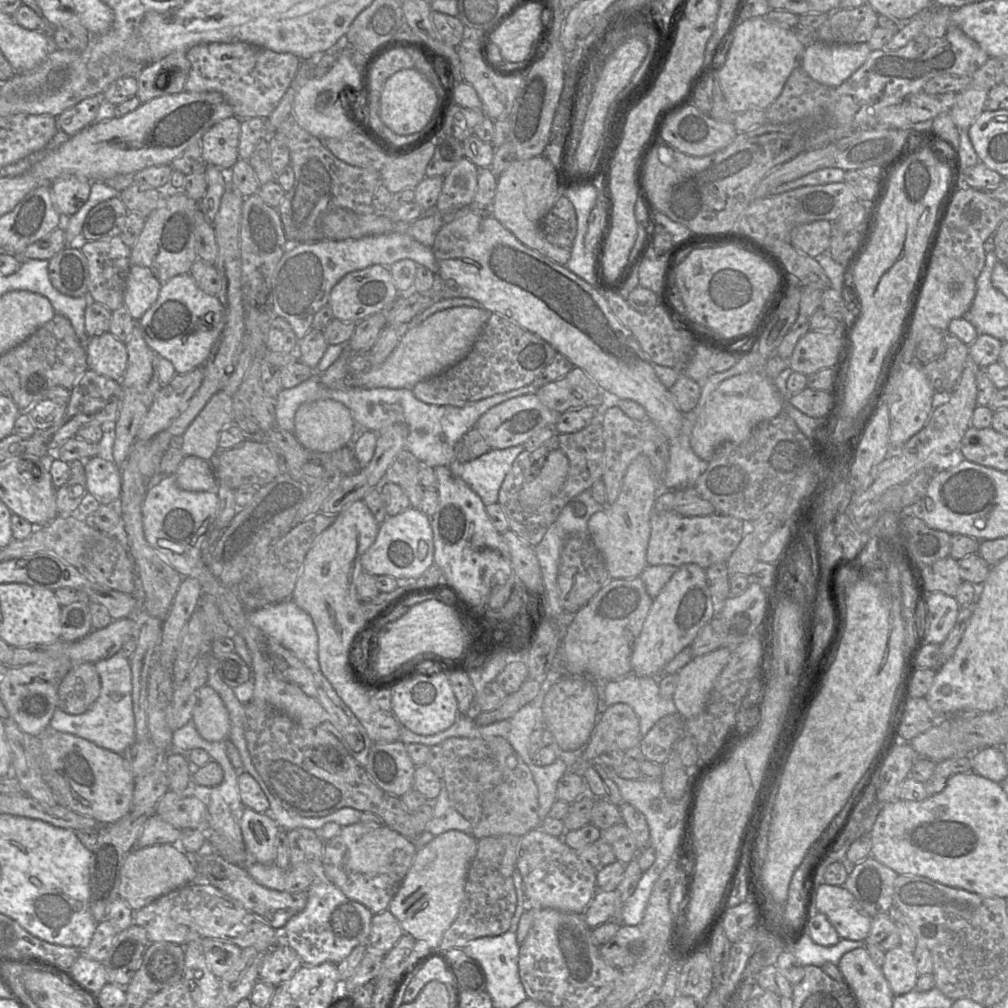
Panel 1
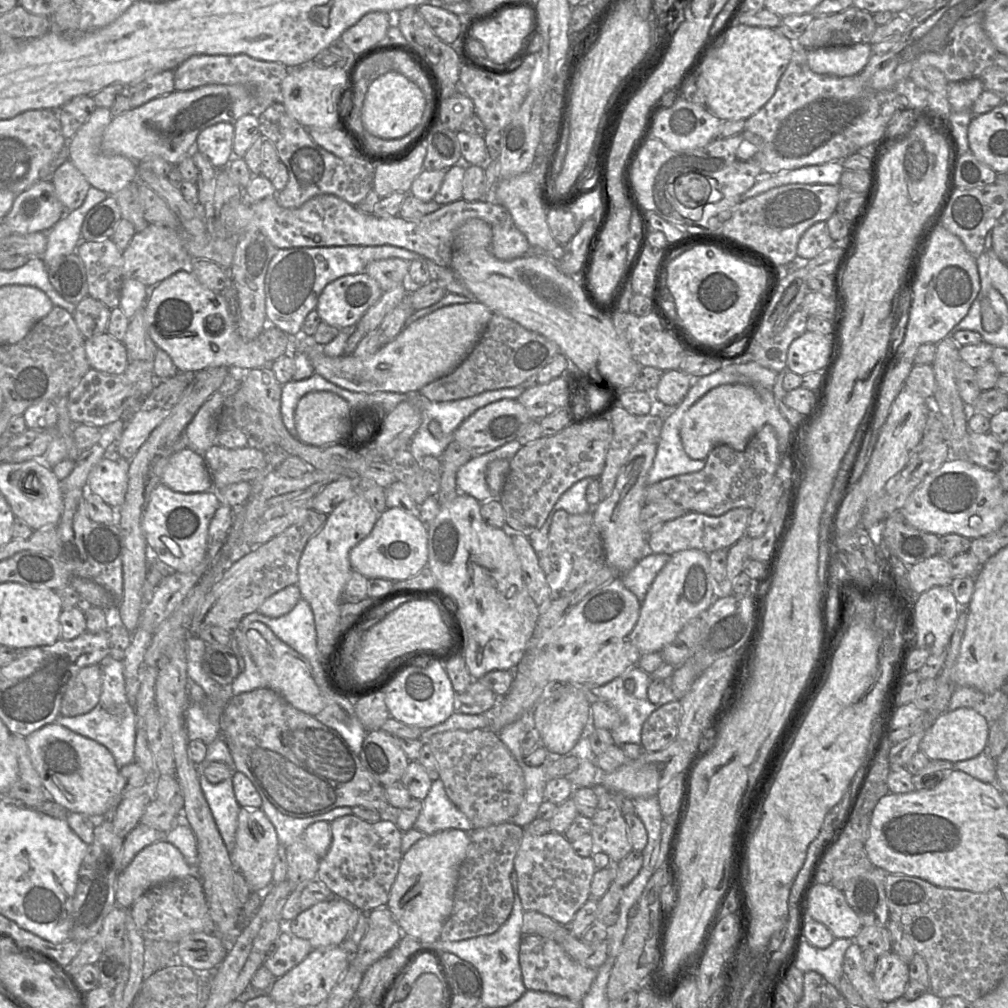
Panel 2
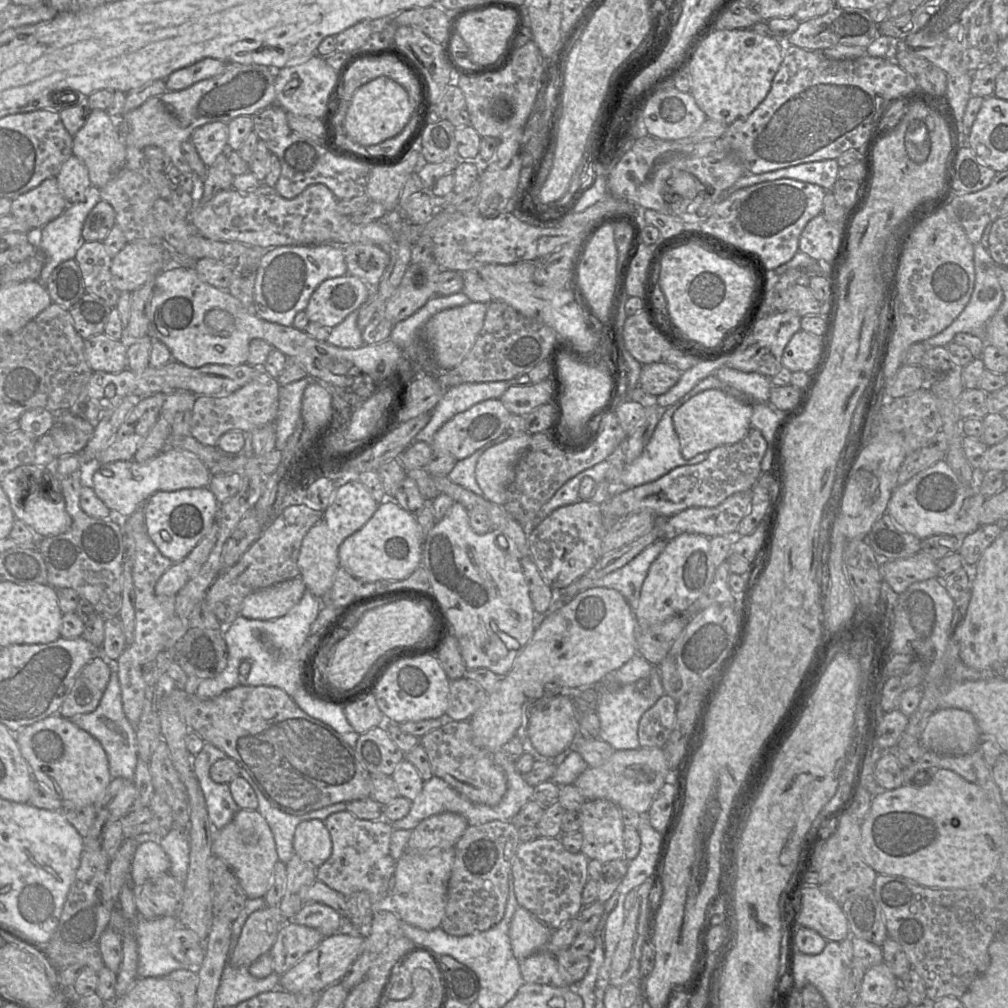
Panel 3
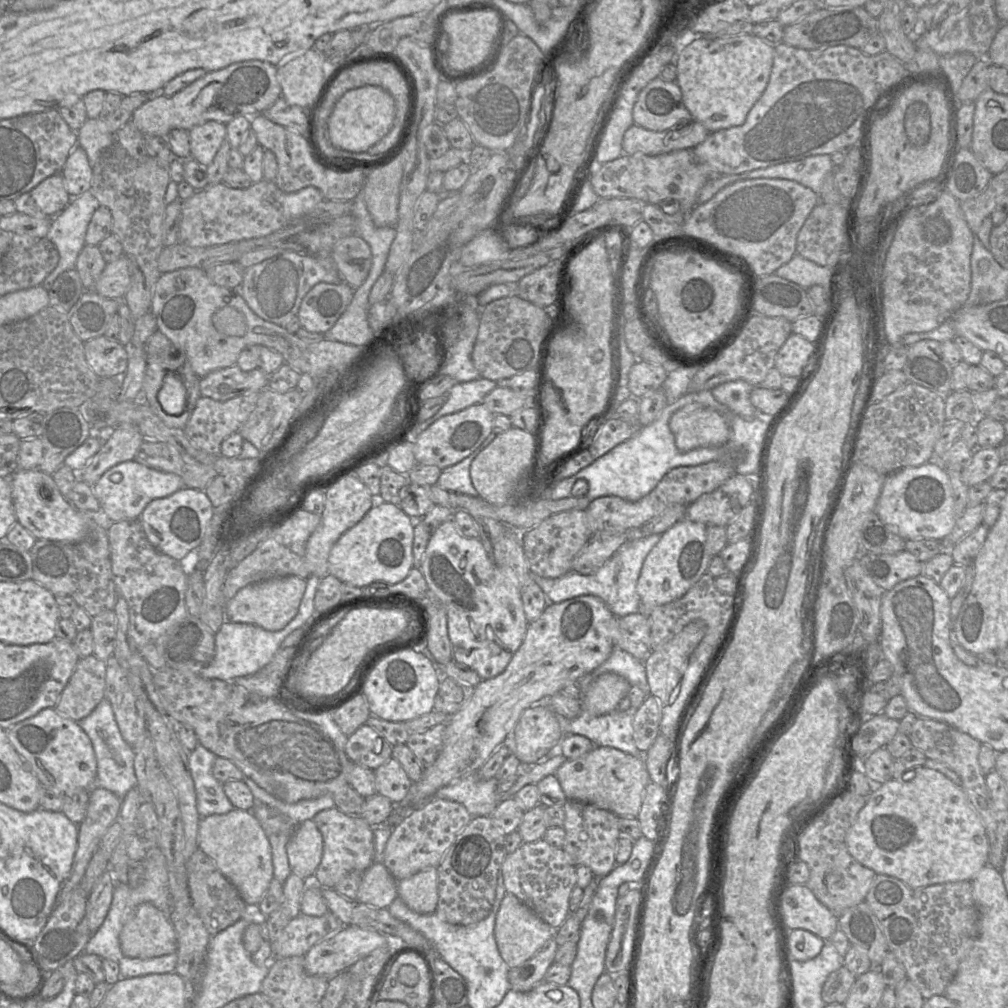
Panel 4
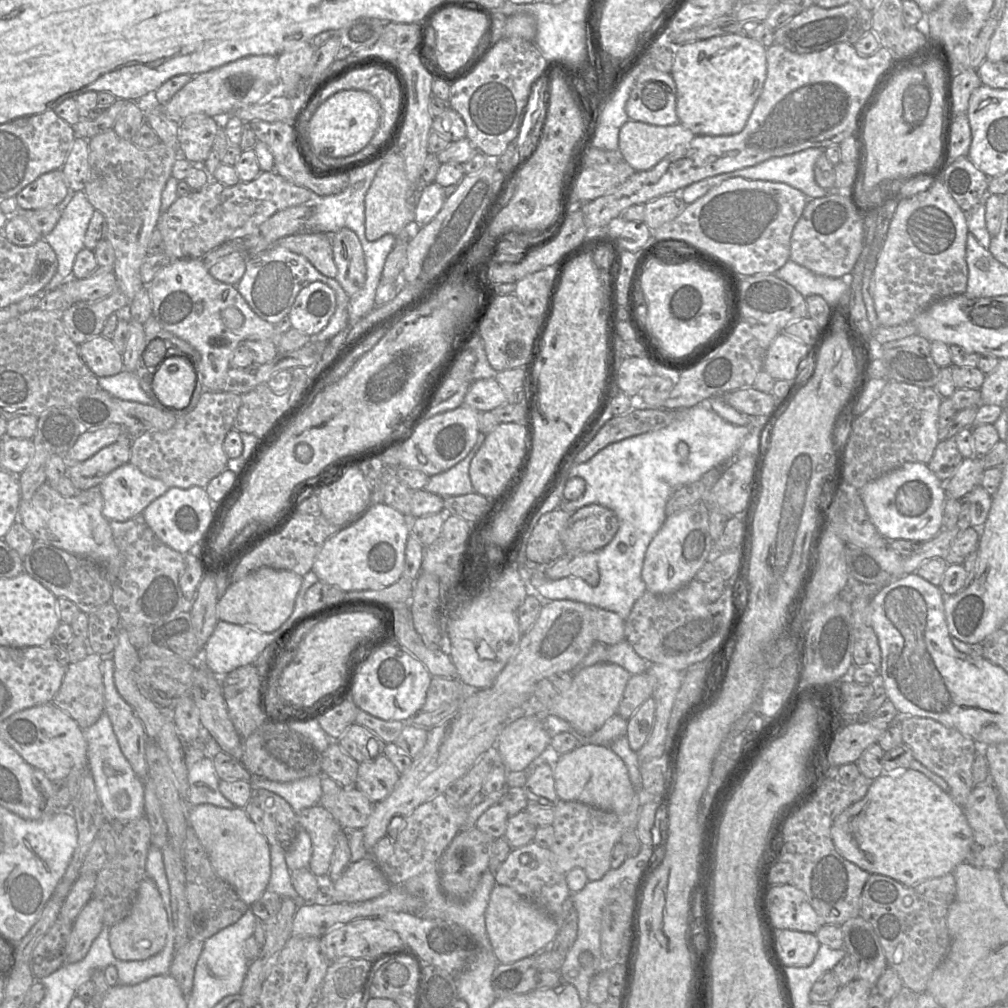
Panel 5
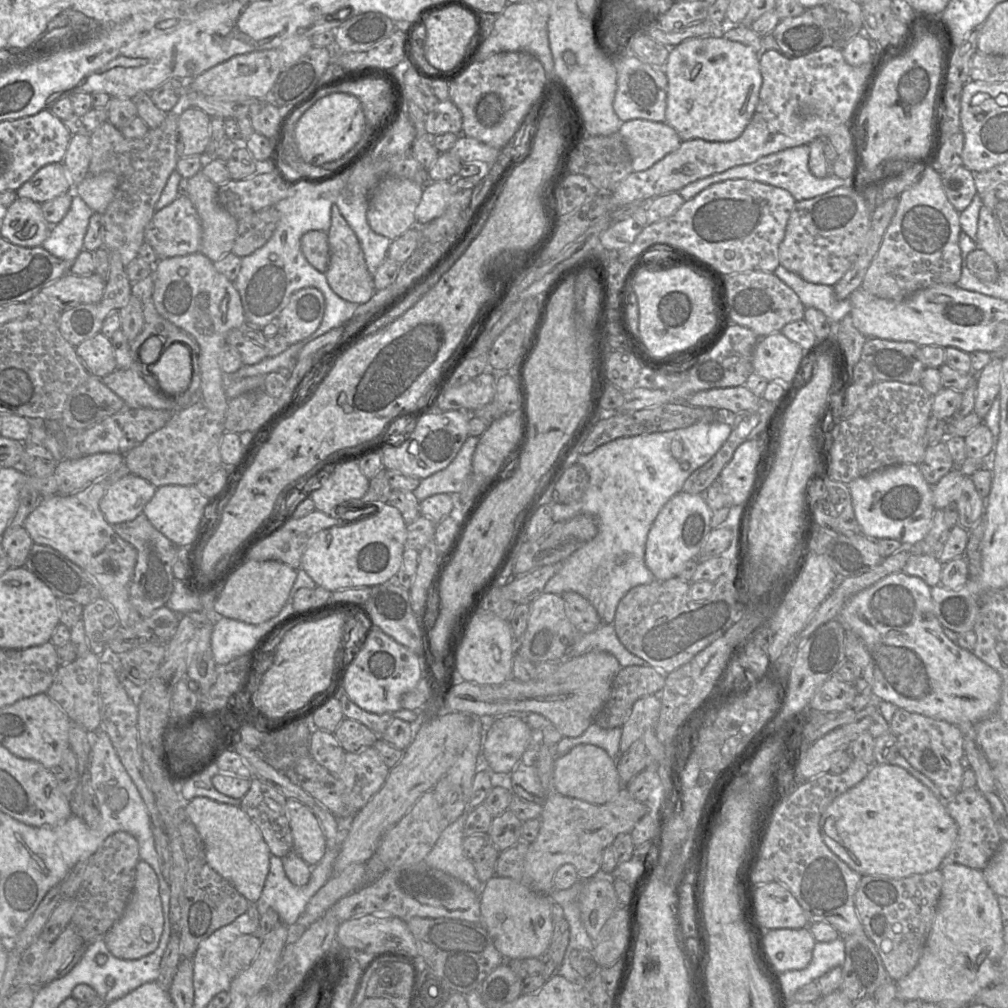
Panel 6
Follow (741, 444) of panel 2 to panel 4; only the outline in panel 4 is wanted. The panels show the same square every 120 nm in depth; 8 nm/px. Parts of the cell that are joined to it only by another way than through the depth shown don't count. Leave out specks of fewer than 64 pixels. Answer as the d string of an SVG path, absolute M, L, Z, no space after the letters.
M690 403L675 411L669 420L669 428L681 453L699 447L720 446L730 438L726 420L699 403Z

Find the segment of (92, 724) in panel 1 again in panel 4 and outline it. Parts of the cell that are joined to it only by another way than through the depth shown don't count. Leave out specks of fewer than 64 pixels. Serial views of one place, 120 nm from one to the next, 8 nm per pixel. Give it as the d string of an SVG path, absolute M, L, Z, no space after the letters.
M103 698L90 715L77 723L90 738L97 760L97 777L91 787L105 788L124 798L138 784L134 769L136 753L134 748L123 739L110 702Z

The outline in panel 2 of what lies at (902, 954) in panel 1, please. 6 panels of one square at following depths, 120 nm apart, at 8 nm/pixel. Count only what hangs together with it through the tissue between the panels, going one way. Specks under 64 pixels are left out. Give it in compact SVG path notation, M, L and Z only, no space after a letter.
M894 952L878 957L872 977L878 997L884 1004L903 996L910 981L908 964Z

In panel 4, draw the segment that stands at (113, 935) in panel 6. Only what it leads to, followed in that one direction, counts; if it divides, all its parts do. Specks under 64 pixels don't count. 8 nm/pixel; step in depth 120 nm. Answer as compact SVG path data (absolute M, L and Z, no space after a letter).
M151 903L139 905L119 935L121 951L130 958L177 953L177 938L169 918Z

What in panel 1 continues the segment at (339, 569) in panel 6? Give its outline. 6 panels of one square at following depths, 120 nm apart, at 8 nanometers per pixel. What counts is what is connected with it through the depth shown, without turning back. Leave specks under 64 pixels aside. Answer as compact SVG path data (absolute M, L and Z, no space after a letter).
M419 508L407 510L387 518L379 525L374 543L361 557L364 571L373 576L392 576L397 580L417 579L434 564L433 531L430 518Z

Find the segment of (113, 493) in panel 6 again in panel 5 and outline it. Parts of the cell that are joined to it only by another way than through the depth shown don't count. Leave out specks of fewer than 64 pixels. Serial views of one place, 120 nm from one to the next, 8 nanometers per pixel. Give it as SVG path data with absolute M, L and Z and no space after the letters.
M128 462L109 473L99 489L103 497L103 516L109 521L125 522L142 514L169 487Z

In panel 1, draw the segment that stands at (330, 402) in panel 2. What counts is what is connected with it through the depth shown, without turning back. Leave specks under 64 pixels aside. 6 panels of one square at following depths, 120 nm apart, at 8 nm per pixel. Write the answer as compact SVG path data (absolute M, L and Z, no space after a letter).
M323 399L302 404L296 411L294 418L294 435L298 441L309 451L332 452L350 443L353 436L361 433L361 427L352 418L350 410L341 402Z

